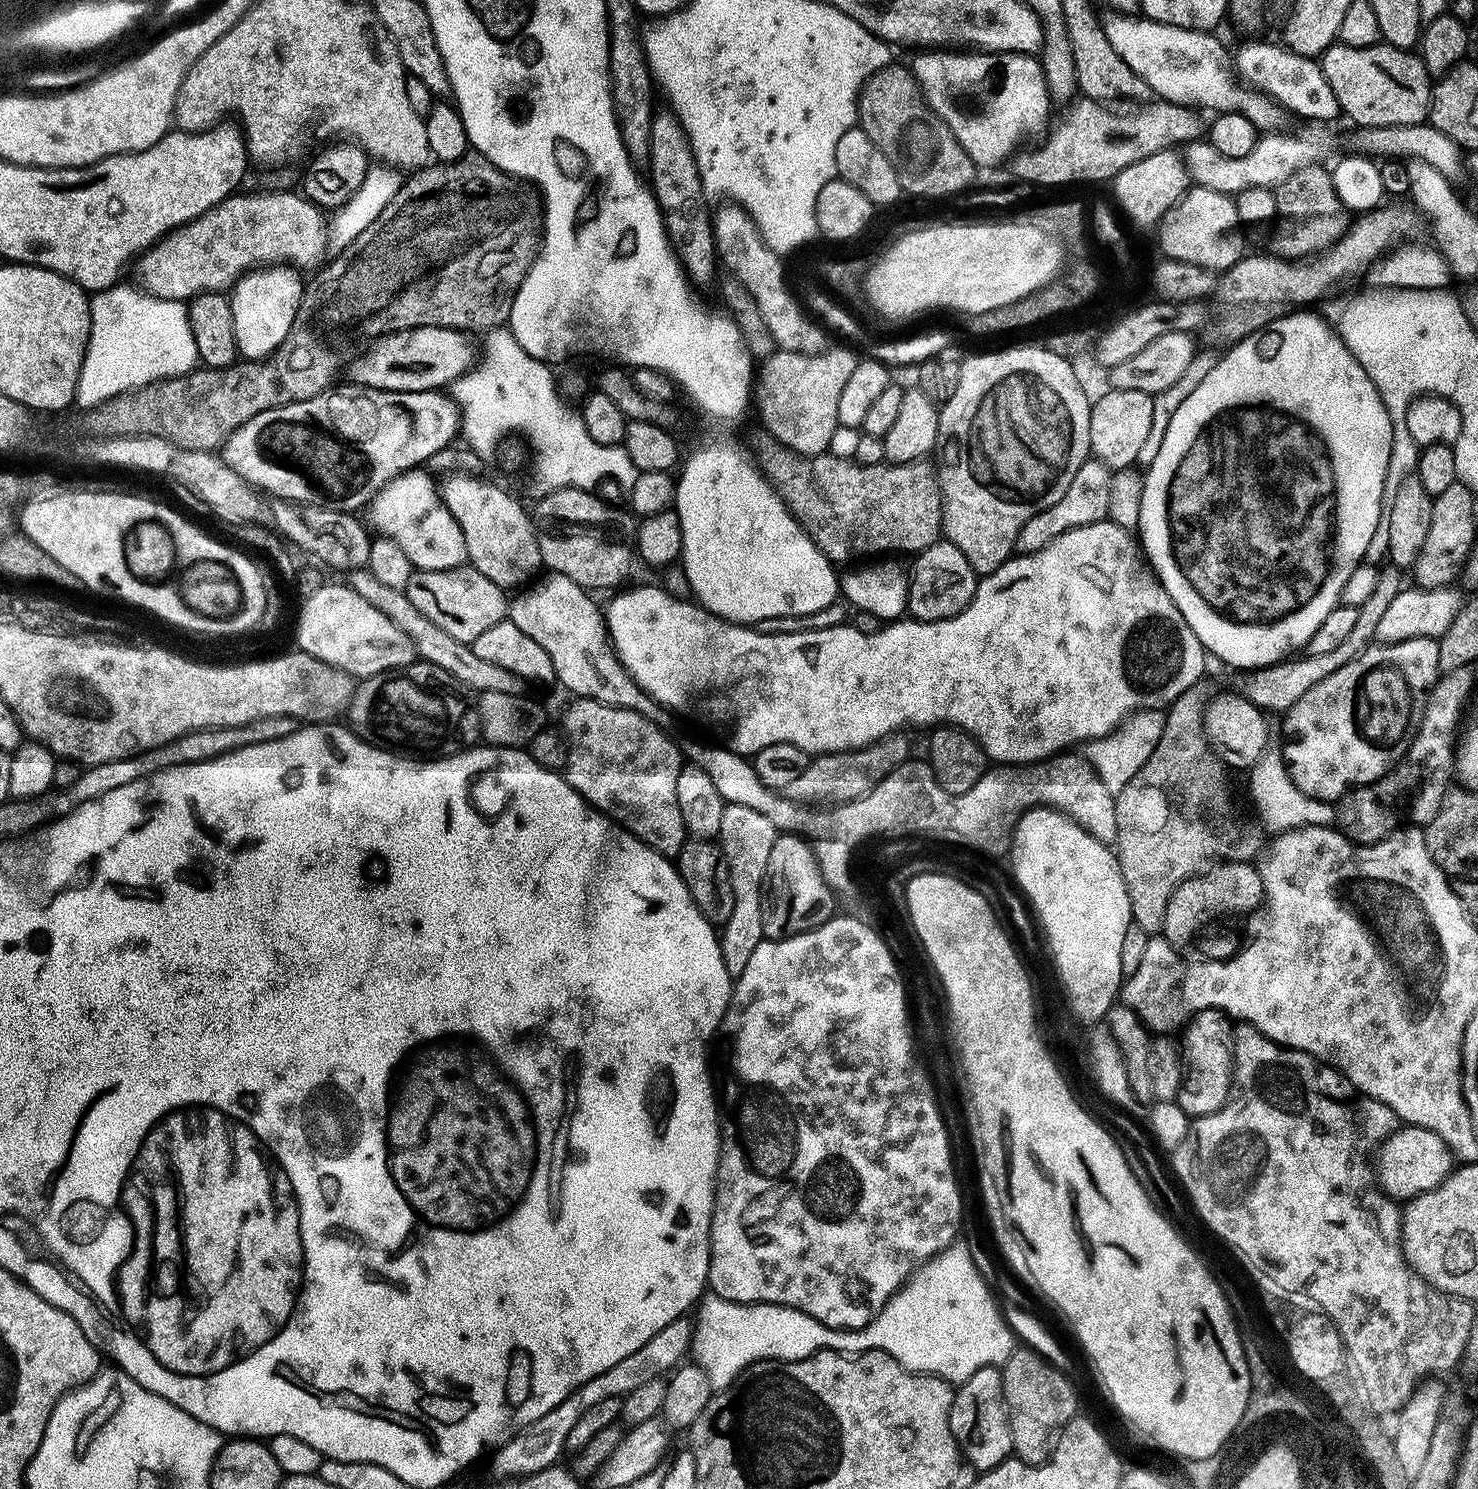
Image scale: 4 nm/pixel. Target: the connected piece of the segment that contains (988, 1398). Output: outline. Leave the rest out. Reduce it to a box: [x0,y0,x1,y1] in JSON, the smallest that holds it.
[950,1367,1013,1473]

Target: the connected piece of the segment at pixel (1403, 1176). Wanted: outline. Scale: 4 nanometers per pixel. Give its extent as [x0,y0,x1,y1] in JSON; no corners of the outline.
[1374,1126,1454,1202]

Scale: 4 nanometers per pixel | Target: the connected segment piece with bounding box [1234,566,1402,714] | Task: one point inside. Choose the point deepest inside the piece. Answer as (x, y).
(1277, 687)

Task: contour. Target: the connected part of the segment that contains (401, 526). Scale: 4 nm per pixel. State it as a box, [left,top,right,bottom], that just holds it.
[367,468,468,572]

